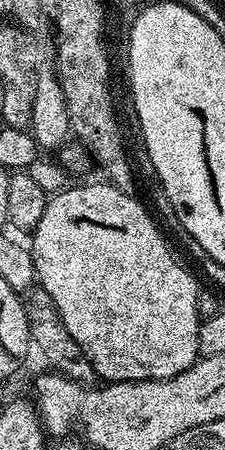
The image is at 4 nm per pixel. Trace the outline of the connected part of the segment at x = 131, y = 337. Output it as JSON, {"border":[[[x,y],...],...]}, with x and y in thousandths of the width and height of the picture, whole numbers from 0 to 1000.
{"border":[[[489,402],[458,407],[387,407],[373,416],[302,413],[258,431],[231,431],[200,456],[200,473],[182,473],[182,491],[147,509],[133,524],[129,556],[156,582],[156,616],[169,636],[231,662],[271,713],[284,716],[307,742],[342,758],[360,784],[391,796],[400,811],[427,824],[444,844],[476,851],[551,851],[556,847],[662,847],[667,842],[764,842],[787,829],[822,829],[889,796],[876,767],[889,707],[876,669],[893,644],[889,631],[867,631],[862,609],[844,600],[804,596],[769,580],[764,553],[716,516],[707,498],[676,484],[671,471],[636,451],[618,453],[600,433],[564,433],[520,420]]]}

